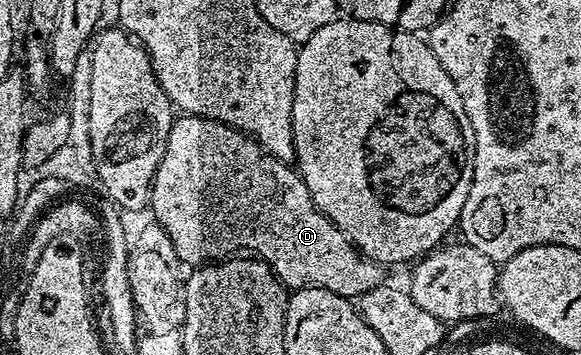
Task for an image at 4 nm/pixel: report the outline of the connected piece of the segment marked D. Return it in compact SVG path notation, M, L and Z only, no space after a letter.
M181 115L179 118L173 119L172 129L168 135L168 145L164 151L162 162L156 168L156 176L152 179L152 195L150 197L150 209L156 215L155 223L164 229L164 235L167 243L176 247L176 252L185 260L186 263L192 264L188 266L203 266L209 262L219 262L229 254L236 254L239 248L245 248L245 253L255 254L259 259L263 260L269 268L275 272L280 283L285 289L295 290L298 288L325 288L339 296L347 296L349 298L359 298L364 292L374 290L382 283L381 265L375 260L369 260L363 255L359 248L344 235L342 230L338 230L338 226L334 226L334 222L325 213L317 208L316 203L312 200L310 190L306 186L306 182L300 176L299 171L291 163L274 158L265 148L253 140L252 137L244 132L238 131L236 128L226 126L217 120L207 120L201 116Z

